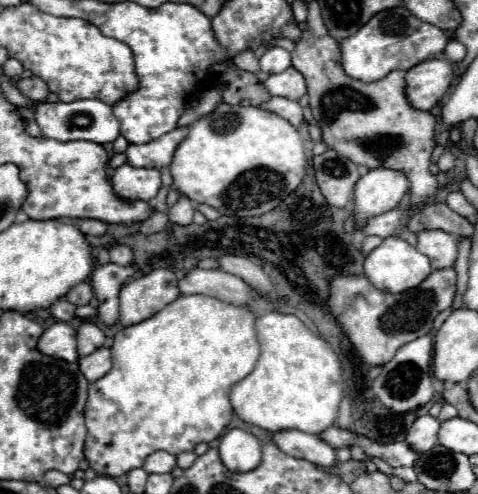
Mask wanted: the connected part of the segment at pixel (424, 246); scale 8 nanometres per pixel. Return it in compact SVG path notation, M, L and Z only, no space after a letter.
M424 229L418 235L416 249L424 253L434 269L452 267L458 255L458 237L440 229Z

